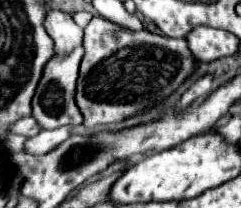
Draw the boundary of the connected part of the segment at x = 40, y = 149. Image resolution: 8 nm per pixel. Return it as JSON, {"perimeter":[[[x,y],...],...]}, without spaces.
{"perimeter":[[[59,127],[53,131],[41,131],[39,135],[27,139],[25,151],[31,155],[45,155],[51,149],[55,149],[59,143],[63,143],[71,135],[71,129],[73,127]]]}

